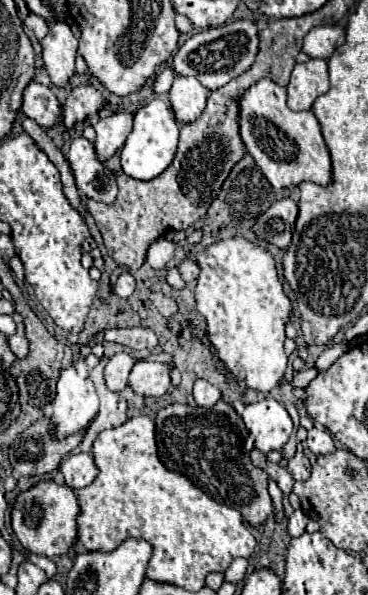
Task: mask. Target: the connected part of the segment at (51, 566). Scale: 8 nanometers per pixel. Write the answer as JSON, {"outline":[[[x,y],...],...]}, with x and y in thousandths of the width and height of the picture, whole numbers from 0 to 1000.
{"outline":[[[68,924],[73,941],[111,955],[128,965],[133,973],[144,973],[155,963],[152,948],[133,938],[98,933],[76,924]]]}

